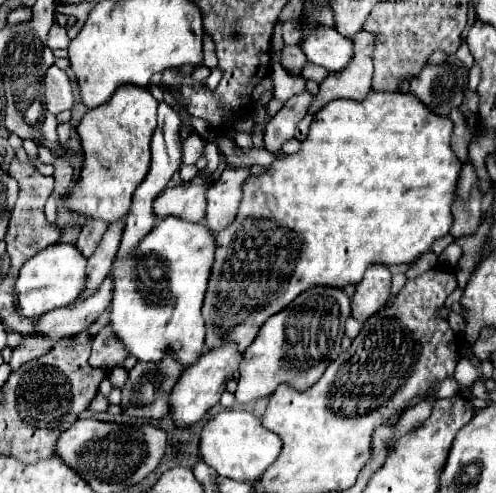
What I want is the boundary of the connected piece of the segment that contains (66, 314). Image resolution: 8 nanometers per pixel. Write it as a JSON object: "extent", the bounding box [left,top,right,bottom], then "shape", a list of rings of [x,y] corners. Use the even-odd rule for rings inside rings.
{"extent":[35,272,115,340],"shape":[[[109,272],[109,276],[99,286],[99,290],[95,290],[95,294],[91,294],[89,298],[39,316],[35,324],[35,332],[59,340],[63,336],[75,336],[87,330],[111,304],[113,286],[115,286],[115,278],[113,272]]]}

